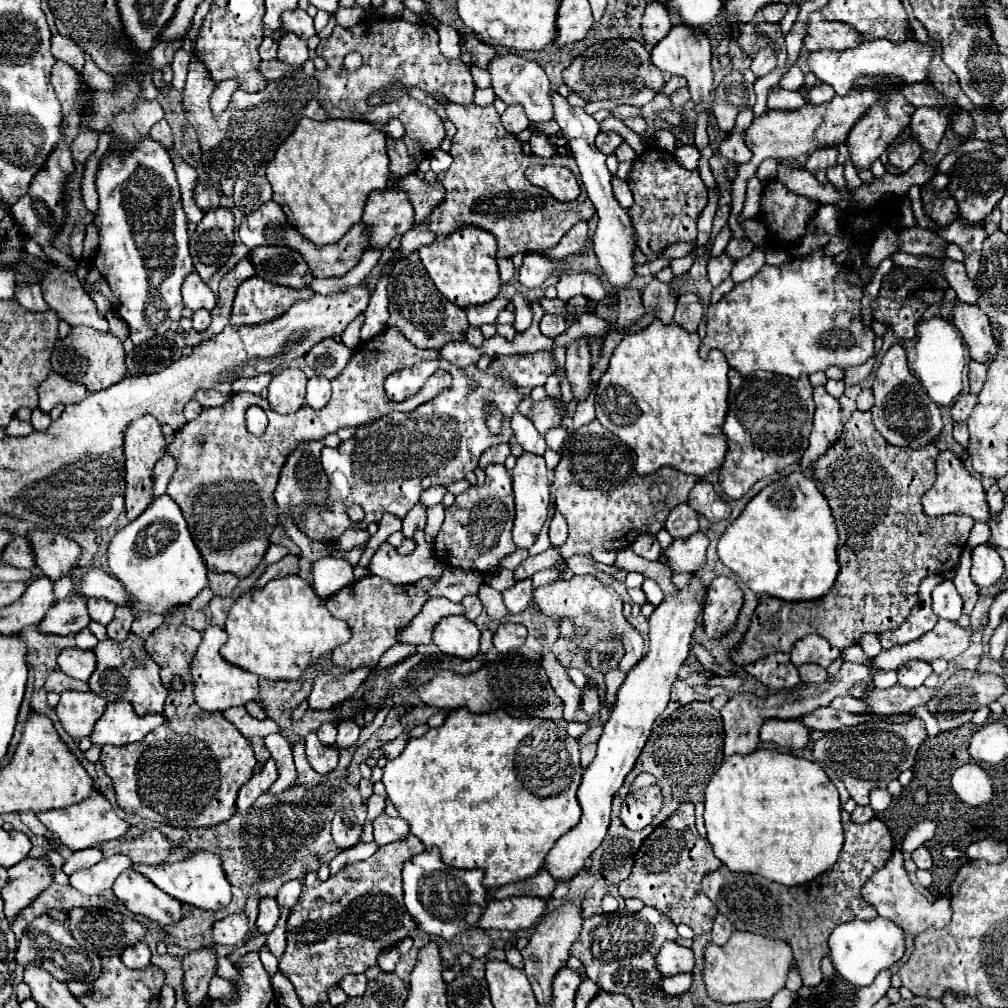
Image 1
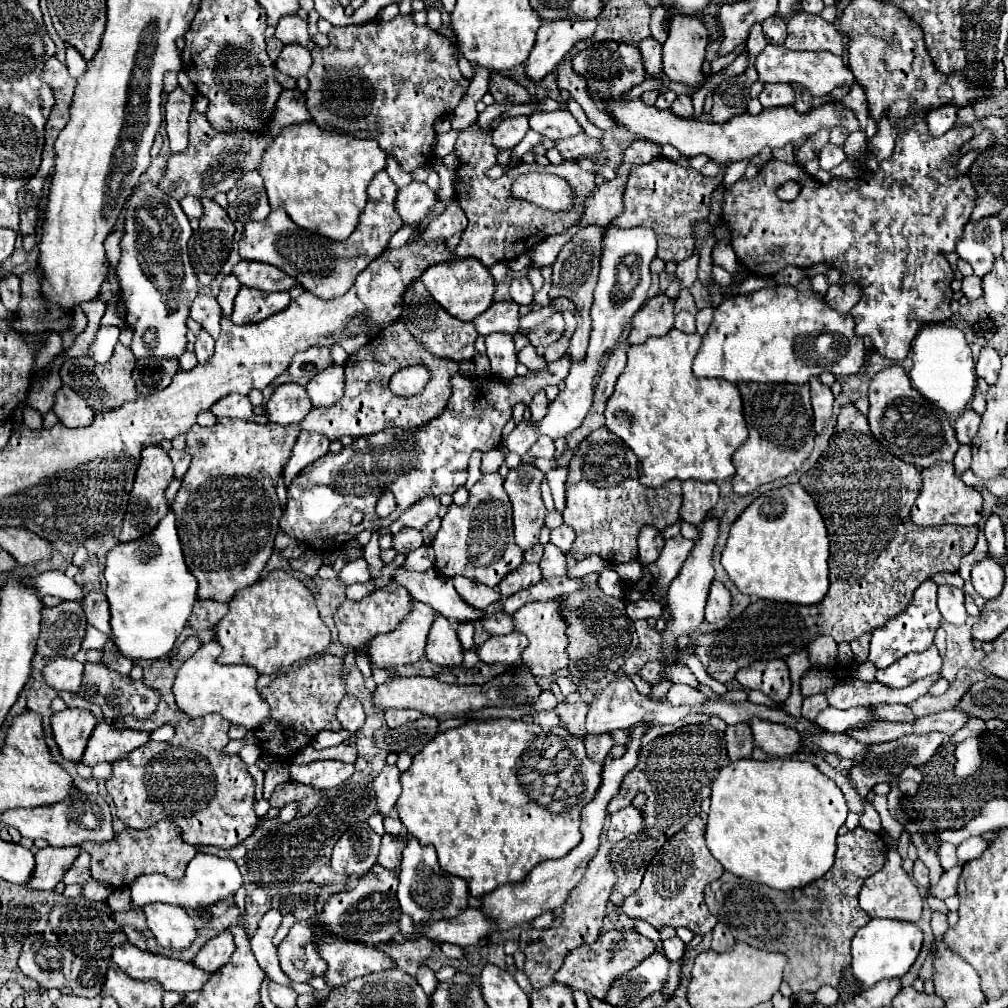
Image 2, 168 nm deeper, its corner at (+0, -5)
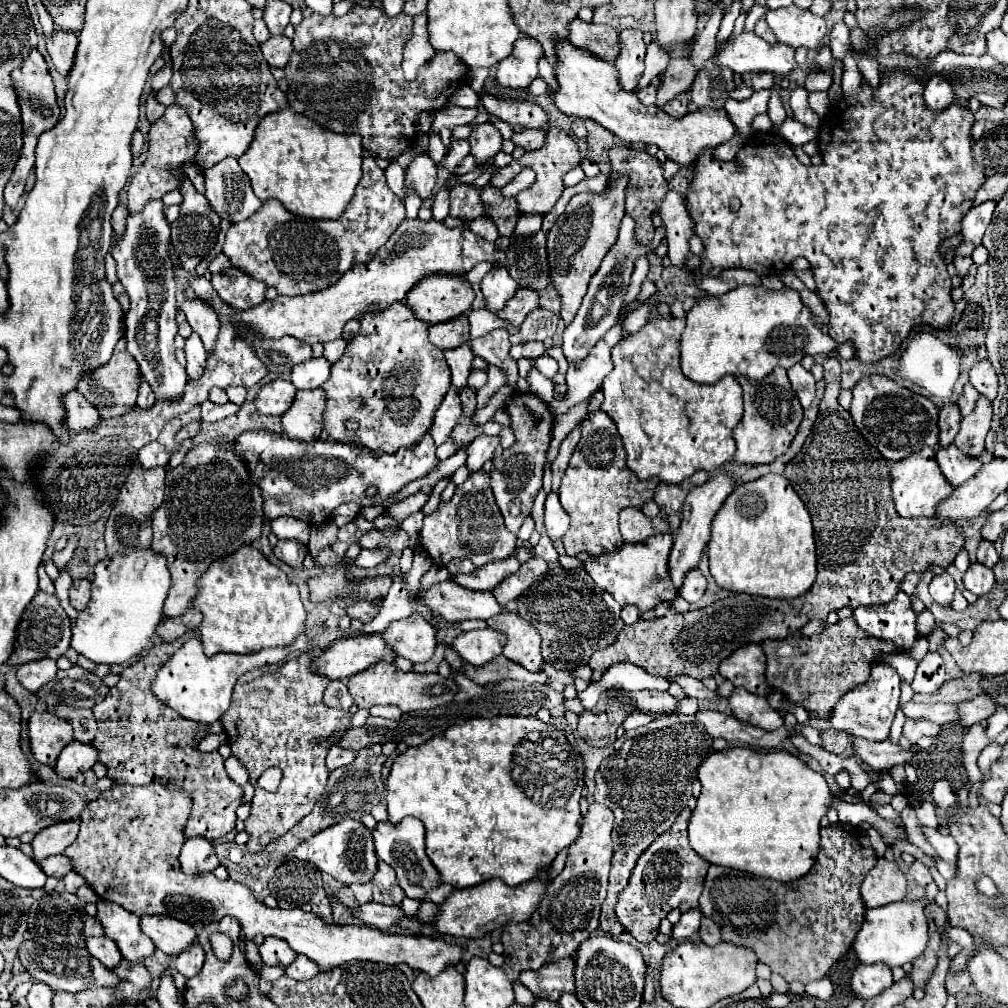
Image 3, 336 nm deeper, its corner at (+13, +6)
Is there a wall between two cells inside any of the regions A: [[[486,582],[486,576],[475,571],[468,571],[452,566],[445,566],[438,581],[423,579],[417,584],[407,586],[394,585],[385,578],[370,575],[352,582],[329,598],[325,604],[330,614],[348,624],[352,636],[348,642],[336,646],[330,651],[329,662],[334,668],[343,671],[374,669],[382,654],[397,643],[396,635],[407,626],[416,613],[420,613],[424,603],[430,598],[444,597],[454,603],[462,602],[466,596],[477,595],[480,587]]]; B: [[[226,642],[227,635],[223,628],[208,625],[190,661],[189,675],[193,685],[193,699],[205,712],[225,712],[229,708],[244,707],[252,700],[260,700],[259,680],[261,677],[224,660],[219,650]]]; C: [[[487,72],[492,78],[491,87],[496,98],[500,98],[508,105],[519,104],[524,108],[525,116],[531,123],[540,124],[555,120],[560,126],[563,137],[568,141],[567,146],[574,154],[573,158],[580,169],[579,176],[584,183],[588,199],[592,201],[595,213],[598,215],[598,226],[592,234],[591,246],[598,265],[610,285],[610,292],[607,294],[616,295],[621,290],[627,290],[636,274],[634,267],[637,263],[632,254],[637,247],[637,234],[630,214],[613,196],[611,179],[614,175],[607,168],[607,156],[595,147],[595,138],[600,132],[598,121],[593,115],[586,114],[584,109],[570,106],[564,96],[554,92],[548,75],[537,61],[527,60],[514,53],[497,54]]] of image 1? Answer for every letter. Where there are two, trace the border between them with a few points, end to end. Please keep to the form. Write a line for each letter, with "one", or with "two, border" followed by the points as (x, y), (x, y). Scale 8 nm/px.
A: one
B: one
C: two, border (553, 91), (550, 98), (554, 107), (555, 119)

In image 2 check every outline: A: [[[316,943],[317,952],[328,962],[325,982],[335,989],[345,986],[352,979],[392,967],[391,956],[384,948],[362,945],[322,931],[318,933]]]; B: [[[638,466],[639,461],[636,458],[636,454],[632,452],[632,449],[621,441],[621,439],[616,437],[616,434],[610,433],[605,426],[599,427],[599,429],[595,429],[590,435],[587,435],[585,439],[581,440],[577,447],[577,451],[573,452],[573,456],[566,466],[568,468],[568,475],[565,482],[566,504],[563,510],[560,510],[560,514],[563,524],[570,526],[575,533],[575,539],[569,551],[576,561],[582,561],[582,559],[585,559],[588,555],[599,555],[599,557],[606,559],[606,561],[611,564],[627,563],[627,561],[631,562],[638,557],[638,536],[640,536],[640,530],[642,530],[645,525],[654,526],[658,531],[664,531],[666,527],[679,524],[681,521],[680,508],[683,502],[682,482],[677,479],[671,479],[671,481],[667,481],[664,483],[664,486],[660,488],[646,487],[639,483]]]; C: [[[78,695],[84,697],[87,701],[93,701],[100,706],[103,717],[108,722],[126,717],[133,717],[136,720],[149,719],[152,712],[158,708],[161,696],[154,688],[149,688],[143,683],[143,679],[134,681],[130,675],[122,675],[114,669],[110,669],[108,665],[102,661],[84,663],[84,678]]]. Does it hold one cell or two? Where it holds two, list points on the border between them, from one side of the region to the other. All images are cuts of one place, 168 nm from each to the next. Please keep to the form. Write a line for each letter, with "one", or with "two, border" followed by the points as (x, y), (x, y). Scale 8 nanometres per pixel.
A: one
B: one
C: one

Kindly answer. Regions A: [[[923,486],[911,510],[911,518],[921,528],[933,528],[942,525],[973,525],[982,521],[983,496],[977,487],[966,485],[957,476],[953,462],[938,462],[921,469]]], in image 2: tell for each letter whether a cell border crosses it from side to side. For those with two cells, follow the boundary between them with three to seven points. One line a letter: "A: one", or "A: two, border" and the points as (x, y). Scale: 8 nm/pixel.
A: one

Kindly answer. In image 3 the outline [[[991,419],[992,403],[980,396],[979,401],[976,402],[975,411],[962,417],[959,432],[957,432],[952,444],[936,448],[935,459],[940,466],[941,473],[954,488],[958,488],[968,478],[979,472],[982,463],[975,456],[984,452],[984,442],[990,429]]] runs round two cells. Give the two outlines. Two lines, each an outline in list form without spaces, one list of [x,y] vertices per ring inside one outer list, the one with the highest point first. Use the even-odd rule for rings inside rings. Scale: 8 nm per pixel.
[[[980,396],[975,411],[962,417],[953,445],[959,447],[959,450],[967,456],[975,457],[984,452],[984,442],[990,429],[991,419],[992,403]]]
[[[953,443],[946,447],[936,448],[935,459],[940,466],[941,473],[954,488],[958,488],[968,478],[975,476],[982,465],[979,460],[967,456]]]

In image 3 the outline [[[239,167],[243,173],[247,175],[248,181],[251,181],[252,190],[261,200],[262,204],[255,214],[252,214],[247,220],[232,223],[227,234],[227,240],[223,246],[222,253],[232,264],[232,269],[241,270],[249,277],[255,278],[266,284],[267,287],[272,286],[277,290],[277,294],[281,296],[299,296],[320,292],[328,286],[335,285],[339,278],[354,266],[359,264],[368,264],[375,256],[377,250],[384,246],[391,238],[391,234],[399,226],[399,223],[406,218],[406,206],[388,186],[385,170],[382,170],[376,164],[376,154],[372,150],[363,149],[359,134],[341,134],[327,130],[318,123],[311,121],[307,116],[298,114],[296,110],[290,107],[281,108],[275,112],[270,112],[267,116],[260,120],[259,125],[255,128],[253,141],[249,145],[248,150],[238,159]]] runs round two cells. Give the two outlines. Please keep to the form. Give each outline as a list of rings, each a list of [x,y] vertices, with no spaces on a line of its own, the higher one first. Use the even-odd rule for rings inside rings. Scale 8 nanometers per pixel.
[[[286,107],[260,120],[253,141],[238,162],[261,202],[276,199],[296,216],[336,220],[359,185],[363,150],[359,134],[332,132]]]
[[[364,149],[362,177],[342,217],[336,220],[299,217],[287,211],[287,208],[276,199],[266,200],[250,218],[232,223],[226,233],[227,240],[225,240],[222,253],[229,258],[232,269],[241,270],[249,277],[265,283],[267,287],[272,286],[281,296],[311,294],[335,285],[339,278],[352,267],[368,264],[377,250],[391,238],[391,234],[395,232],[404,218],[406,218],[404,201],[397,197],[388,186],[385,170],[376,164],[376,154],[372,153],[372,150]]]

